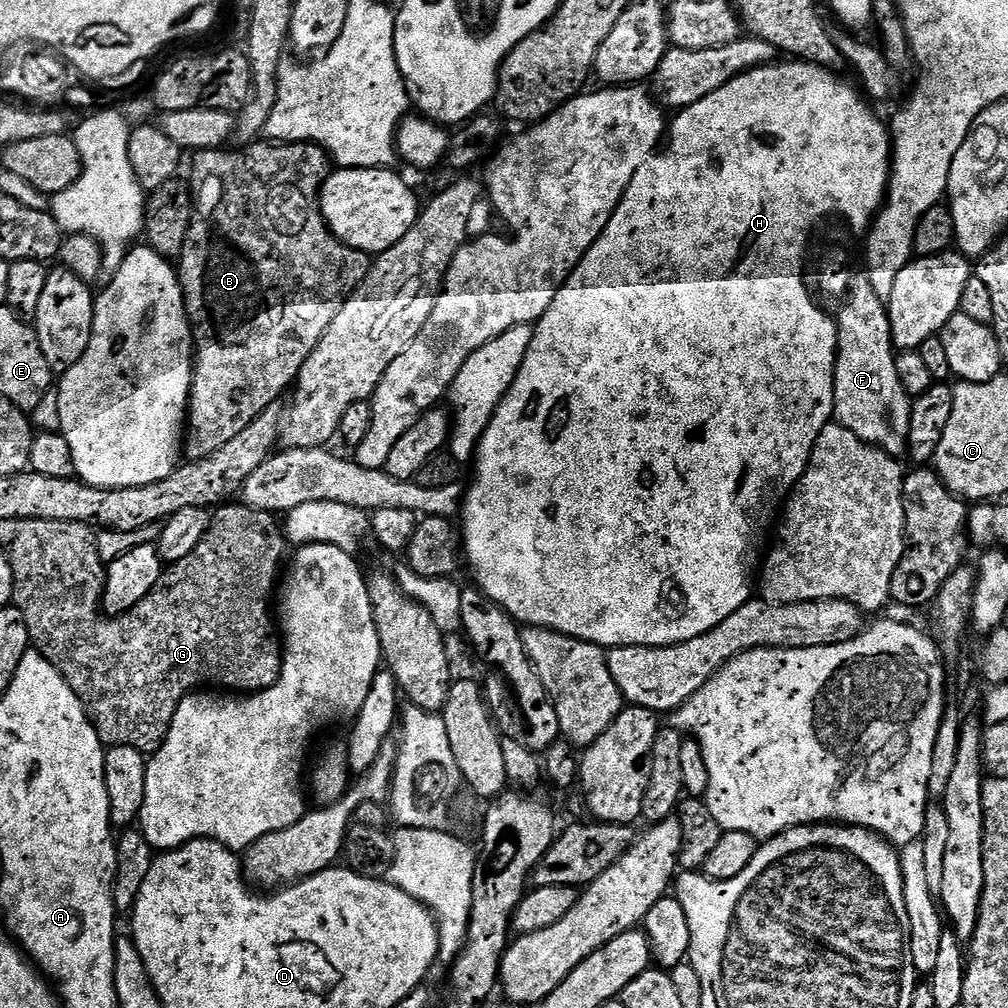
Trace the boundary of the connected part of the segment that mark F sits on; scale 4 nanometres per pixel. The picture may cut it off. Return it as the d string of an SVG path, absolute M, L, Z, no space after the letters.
M866 278L853 279L850 291L843 301L844 309L838 315L836 329L836 373L834 374L834 420L846 430L850 430L862 442L873 444L875 448L897 458L908 451L910 434L910 414L912 400L907 390L898 382L896 369L897 353L892 347L892 331L888 321L886 301L874 294L874 286Z

